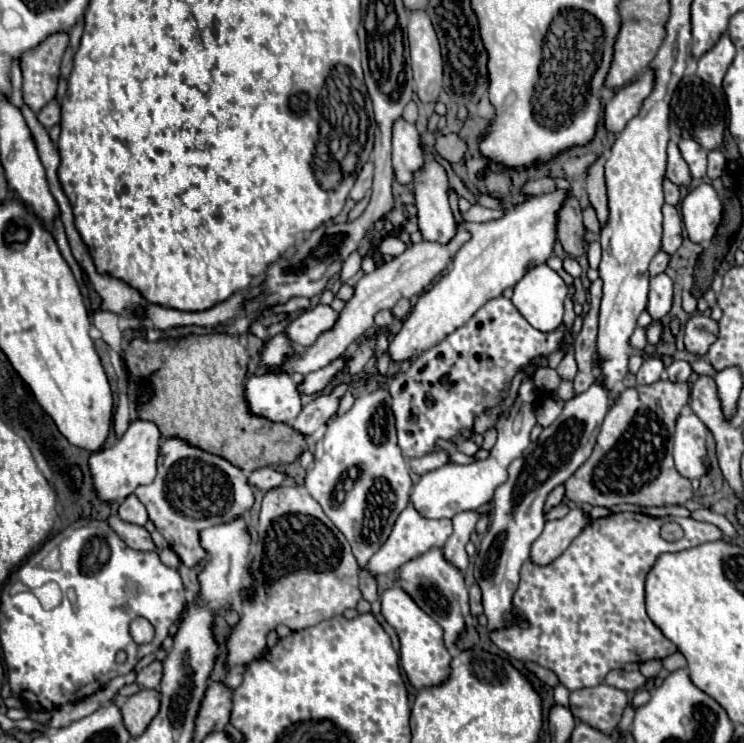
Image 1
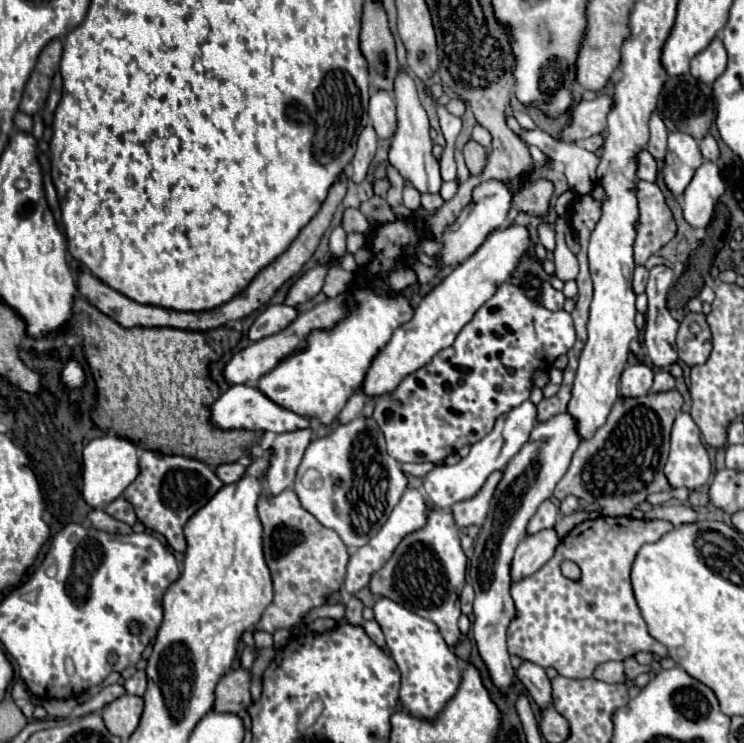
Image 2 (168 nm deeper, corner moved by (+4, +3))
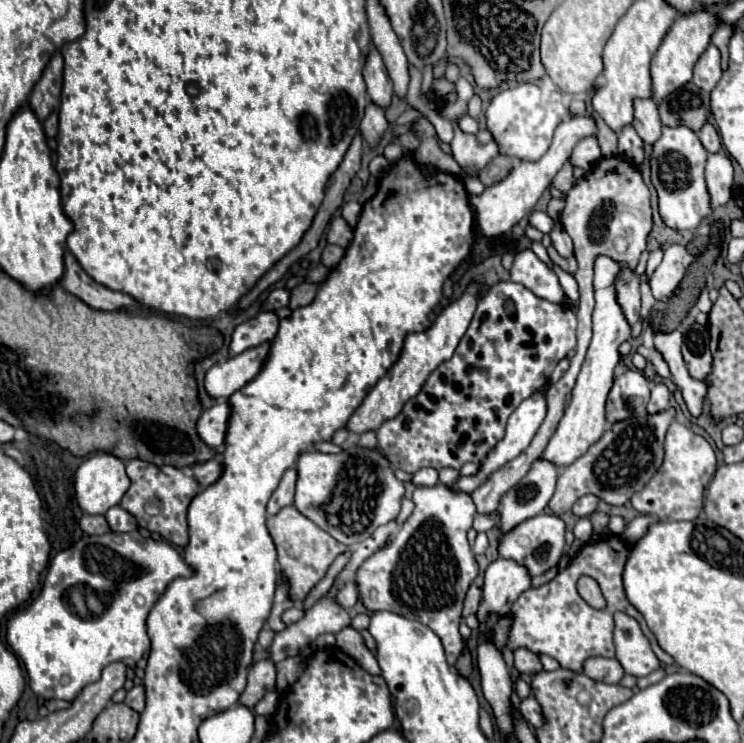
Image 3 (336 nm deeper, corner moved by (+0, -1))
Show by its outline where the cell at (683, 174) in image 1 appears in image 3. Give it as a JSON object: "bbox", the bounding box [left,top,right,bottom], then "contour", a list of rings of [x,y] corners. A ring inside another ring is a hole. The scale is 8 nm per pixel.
{"bbox":[632,97,662,145],"contour":[[[650,97],[648,99],[634,99],[632,127],[642,137],[644,143],[652,145],[660,137],[662,123],[660,123],[660,117],[658,117],[658,107]]]}

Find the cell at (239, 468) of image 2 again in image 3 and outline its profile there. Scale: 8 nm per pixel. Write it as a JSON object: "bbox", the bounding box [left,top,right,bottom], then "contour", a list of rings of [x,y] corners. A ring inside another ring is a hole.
{"bbox":[190,455,222,489],"contour":[[[218,455],[218,457],[214,457],[214,459],[210,459],[210,461],[202,463],[202,465],[190,465],[190,469],[192,469],[192,475],[198,481],[198,485],[204,489],[204,487],[212,485],[220,477],[220,473],[222,473],[222,459]]]}

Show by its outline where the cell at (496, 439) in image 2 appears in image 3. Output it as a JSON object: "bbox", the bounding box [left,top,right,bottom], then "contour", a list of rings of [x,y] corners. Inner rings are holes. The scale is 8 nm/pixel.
{"bbox":[452,391,546,493],"contour":[[[536,391],[534,395],[530,395],[528,399],[524,399],[524,401],[518,405],[518,409],[510,415],[508,427],[506,427],[506,437],[486,455],[486,459],[484,459],[482,465],[480,465],[480,471],[478,471],[476,475],[472,475],[472,477],[460,477],[458,483],[452,483],[452,487],[458,489],[458,491],[464,491],[464,493],[472,493],[472,489],[480,487],[490,473],[494,473],[494,471],[496,471],[498,467],[502,467],[506,461],[518,457],[518,455],[530,445],[530,441],[532,441],[532,437],[536,435],[538,427],[542,425],[544,417],[546,417],[546,395],[544,395],[544,391],[542,391],[542,393]]]}

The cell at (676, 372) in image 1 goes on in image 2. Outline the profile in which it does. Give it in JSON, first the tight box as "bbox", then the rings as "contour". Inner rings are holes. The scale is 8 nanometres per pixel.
{"bbox":[652,369,676,391],"contour":[[[660,369],[654,375],[652,391],[670,391],[670,389],[674,389],[674,385],[676,385],[676,379],[672,377],[672,373],[668,369]]]}

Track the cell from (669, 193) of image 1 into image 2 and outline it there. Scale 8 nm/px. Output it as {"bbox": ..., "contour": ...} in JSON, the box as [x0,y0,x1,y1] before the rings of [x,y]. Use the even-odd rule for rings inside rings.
{"bbox":[638,151,658,183],"contour":[[[648,151],[640,153],[640,169],[638,169],[638,177],[650,183],[656,183],[658,179],[658,165],[654,161],[654,157]]]}

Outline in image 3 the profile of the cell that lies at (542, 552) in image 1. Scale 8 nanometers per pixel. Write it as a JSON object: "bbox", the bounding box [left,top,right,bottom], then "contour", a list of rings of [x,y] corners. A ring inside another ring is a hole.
{"bbox":[478,559,530,631],"contour":[[[508,559],[492,561],[484,571],[482,585],[482,601],[478,607],[480,631],[488,629],[488,625],[510,611],[510,605],[530,587],[530,575],[526,569]]]}

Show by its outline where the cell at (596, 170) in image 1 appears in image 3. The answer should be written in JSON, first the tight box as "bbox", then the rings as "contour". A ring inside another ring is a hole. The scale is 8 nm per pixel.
{"bbox":[570,135,602,171],"contour":[[[590,135],[590,137],[584,137],[582,141],[578,141],[578,145],[574,147],[572,157],[570,157],[572,165],[582,167],[584,171],[590,171],[600,159],[602,159],[602,153],[600,153],[596,135]]]}

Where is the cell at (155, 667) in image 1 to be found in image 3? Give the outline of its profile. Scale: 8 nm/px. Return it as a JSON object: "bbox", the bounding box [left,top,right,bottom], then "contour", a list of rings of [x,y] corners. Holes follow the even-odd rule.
{"bbox":[124,685,144,713],"contour":[[[134,685],[128,691],[124,703],[130,705],[130,709],[134,709],[136,713],[142,713],[142,709],[144,709],[144,687],[142,685]]]}

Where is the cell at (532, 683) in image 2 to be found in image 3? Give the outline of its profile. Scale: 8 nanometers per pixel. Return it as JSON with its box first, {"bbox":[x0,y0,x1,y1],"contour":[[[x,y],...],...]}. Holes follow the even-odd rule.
{"bbox":[514,649,542,675],"contour":[[[514,649],[514,667],[520,673],[530,673],[530,675],[542,669],[538,655],[530,653],[528,649]]]}

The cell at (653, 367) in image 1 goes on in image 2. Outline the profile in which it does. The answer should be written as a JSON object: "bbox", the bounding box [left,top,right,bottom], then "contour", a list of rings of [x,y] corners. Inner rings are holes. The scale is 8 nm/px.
{"bbox":[620,363,654,397],"contour":[[[644,363],[628,365],[620,379],[622,395],[626,395],[626,397],[648,395],[652,391],[652,379],[654,379],[654,373],[648,365],[644,365]]]}

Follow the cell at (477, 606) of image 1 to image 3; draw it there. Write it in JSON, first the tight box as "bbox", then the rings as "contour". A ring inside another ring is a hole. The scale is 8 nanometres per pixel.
{"bbox":[462,585,482,617],"contour":[[[470,585],[468,593],[466,593],[466,599],[464,599],[464,611],[462,611],[462,617],[468,617],[468,615],[476,613],[476,609],[478,609],[478,605],[480,605],[480,597],[482,597],[480,589],[478,589],[476,585]]]}

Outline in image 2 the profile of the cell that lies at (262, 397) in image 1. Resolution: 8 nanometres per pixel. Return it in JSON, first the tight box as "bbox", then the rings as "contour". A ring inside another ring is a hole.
{"bbox":[212,385,310,450],"contour":[[[232,385],[226,393],[222,393],[220,399],[212,405],[212,423],[222,429],[261,431],[264,435],[259,445],[263,450],[272,446],[277,434],[310,427],[308,419],[298,417],[298,413],[290,413],[290,409],[282,409],[280,405],[274,405],[274,401],[270,401],[264,393],[258,393],[258,389],[254,389],[252,385]]]}

